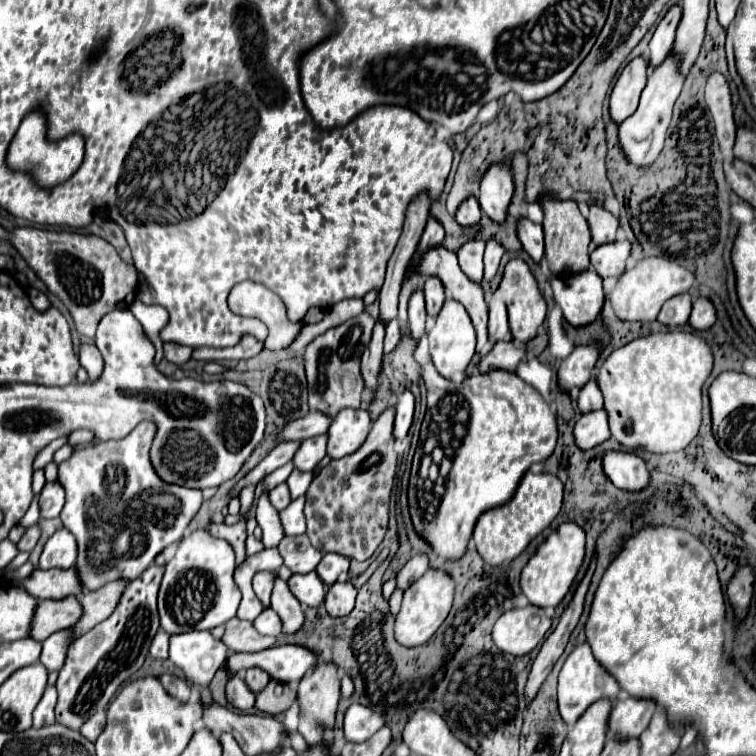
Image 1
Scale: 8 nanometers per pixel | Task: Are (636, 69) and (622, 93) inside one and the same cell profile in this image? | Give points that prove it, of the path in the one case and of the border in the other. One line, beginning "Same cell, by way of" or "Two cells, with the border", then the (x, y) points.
Same cell, by way of (634, 83)

